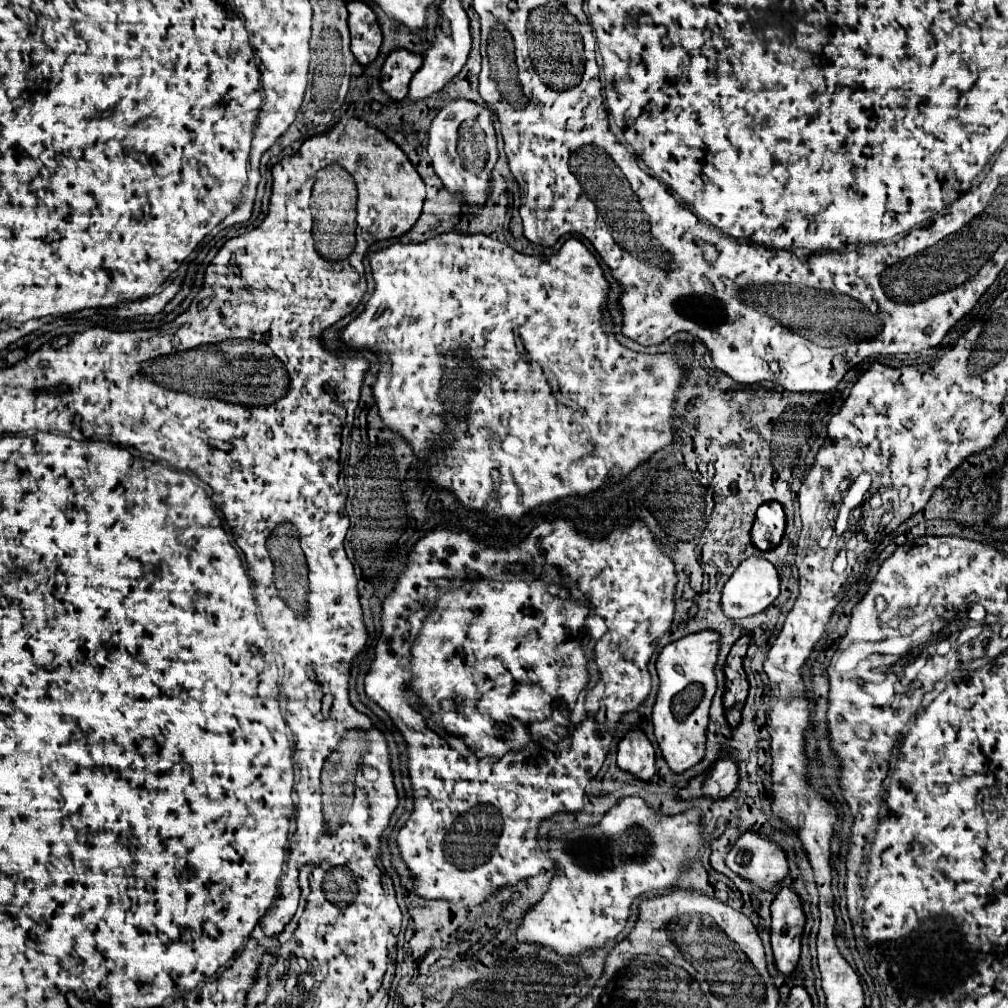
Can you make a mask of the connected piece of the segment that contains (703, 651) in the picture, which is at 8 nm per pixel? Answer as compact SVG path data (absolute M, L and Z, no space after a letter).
M701 631L697 635L687 635L677 643L669 643L659 659L659 693L653 707L653 727L657 745L663 759L667 761L673 773L685 773L705 757L707 743L707 725L709 725L709 707L717 689L715 681L715 663L717 663L719 639L715 631Z

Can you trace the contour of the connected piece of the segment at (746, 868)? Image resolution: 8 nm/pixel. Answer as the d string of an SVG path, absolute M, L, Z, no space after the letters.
M747 831L727 853L727 867L757 891L773 891L789 875L785 853L769 839Z

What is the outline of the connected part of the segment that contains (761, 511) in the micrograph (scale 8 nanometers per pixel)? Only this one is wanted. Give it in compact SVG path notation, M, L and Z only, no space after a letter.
M777 501L763 503L755 513L751 541L759 551L769 551L779 545L785 531L785 513Z

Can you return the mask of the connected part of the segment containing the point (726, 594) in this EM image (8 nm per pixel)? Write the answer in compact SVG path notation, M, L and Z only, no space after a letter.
M749 557L737 567L737 571L725 583L725 587L721 591L721 609L723 609L725 617L729 617L729 619L743 619L743 617L751 617L751 615L765 611L777 599L777 595L779 595L777 569L767 559Z

